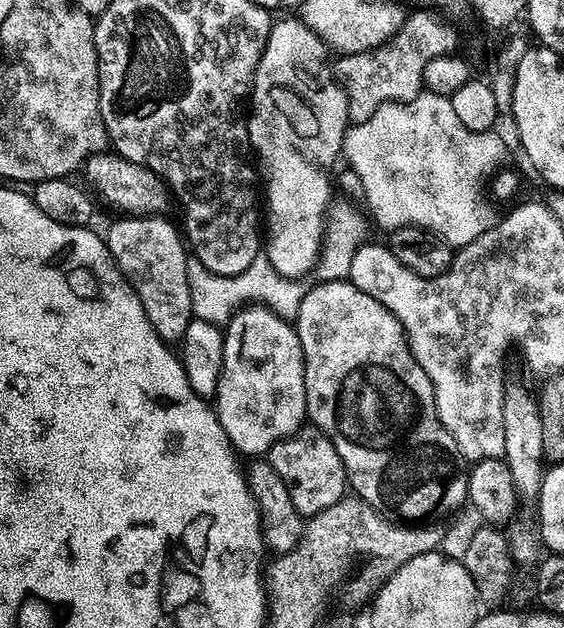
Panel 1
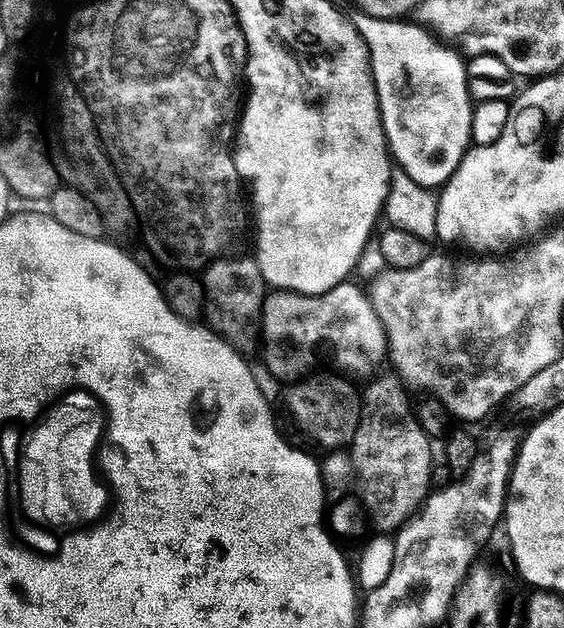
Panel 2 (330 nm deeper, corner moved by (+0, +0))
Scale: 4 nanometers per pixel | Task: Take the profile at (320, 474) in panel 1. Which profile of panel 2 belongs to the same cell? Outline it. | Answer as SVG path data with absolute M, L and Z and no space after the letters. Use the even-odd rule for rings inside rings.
M309 374L295 381L284 396L284 404L297 430L321 444L324 450L340 450L350 445L359 425L361 393L351 383L355 384L340 374Z

